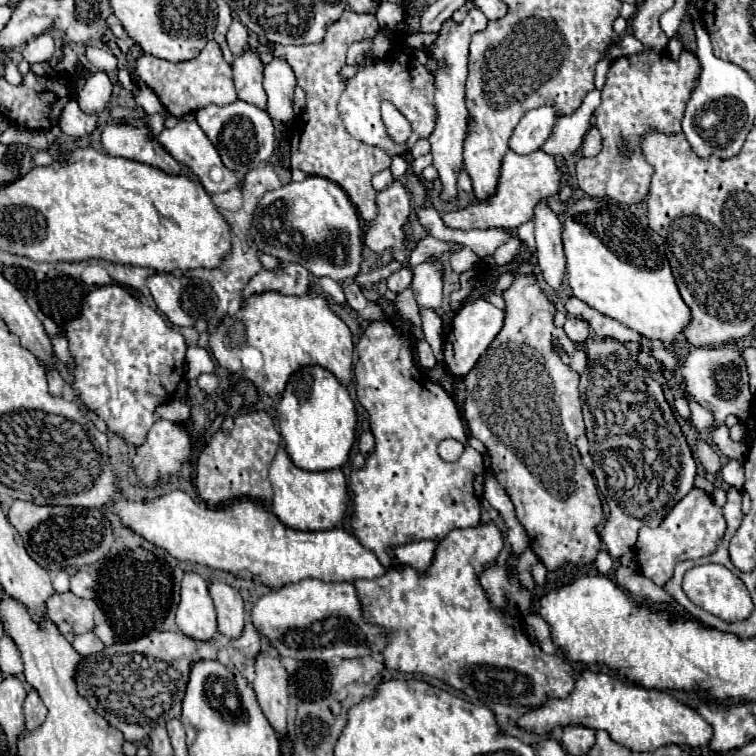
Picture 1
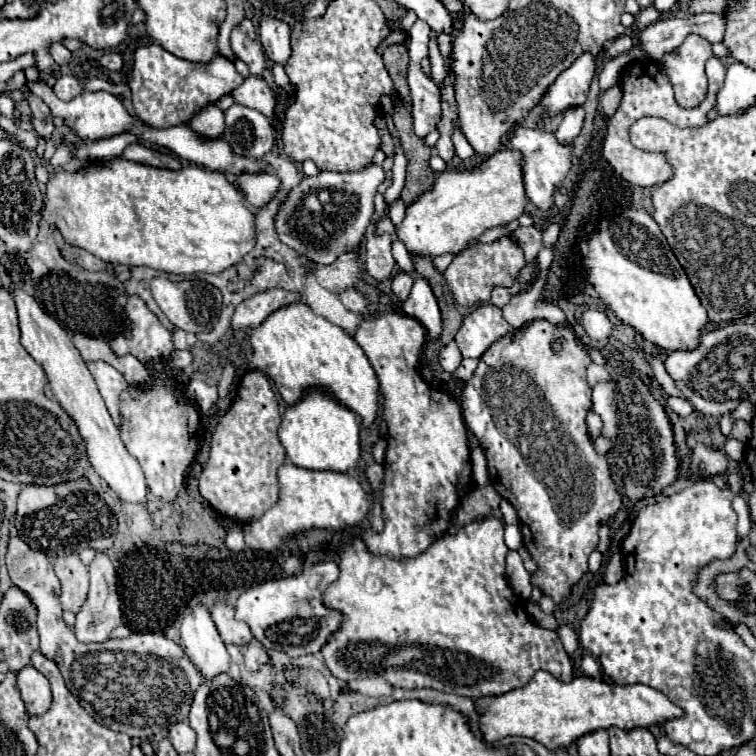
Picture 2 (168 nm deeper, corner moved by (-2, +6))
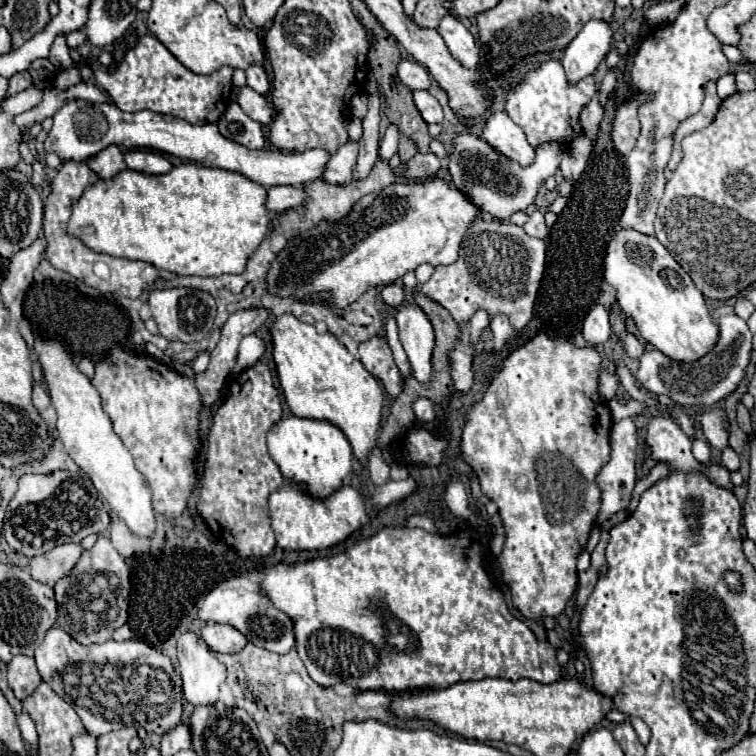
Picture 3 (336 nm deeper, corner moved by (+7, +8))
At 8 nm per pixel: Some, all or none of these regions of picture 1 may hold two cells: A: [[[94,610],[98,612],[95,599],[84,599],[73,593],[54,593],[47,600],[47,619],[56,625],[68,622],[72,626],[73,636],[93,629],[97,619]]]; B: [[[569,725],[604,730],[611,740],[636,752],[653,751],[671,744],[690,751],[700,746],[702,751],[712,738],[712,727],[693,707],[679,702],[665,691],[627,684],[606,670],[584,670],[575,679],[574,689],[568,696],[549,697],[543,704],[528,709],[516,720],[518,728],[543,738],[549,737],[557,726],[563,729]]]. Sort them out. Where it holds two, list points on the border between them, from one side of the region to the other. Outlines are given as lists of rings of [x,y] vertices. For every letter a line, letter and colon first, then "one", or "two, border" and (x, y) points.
A: one
B: one

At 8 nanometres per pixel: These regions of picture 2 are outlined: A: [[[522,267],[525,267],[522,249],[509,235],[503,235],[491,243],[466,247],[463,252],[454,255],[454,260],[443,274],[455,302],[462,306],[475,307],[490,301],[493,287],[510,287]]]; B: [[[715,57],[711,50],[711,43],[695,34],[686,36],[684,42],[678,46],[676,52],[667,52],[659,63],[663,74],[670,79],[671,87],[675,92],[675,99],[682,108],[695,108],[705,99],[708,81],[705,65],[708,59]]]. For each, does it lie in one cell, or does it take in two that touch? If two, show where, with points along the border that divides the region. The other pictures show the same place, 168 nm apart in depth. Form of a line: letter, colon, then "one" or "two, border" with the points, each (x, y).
A: one
B: one

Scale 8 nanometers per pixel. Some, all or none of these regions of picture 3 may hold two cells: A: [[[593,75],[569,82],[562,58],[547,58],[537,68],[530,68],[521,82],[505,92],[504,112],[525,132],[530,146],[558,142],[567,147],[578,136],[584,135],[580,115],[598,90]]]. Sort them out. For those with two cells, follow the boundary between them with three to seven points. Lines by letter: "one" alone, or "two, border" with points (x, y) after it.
A: one

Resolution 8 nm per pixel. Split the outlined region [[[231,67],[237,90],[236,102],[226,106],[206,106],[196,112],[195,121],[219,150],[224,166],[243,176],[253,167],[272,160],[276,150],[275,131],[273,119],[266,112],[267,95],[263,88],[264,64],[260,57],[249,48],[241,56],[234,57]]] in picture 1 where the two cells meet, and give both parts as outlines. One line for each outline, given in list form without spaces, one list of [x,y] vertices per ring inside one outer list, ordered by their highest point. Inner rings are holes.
[[[249,49],[241,56],[234,57],[231,65],[237,99],[266,110],[267,95],[263,88],[264,64],[260,57]]]
[[[237,99],[226,106],[206,106],[197,111],[195,117],[200,128],[219,150],[224,166],[235,170],[240,176],[248,173],[253,167],[272,160],[276,150],[275,131],[273,119],[266,110],[260,110],[253,104]]]

